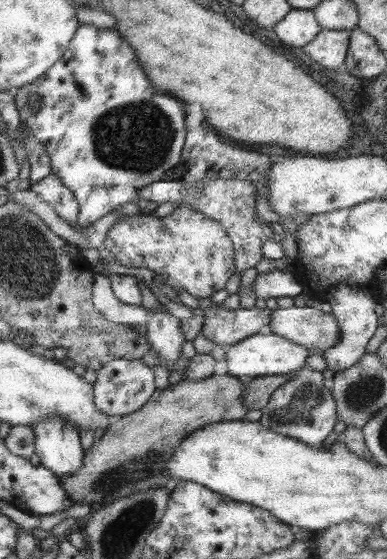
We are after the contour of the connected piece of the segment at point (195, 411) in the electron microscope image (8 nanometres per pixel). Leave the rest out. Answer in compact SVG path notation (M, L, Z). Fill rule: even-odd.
M229 374L211 375L197 380L181 380L178 383L155 389L145 405L139 410L120 418L113 419L103 431L99 440L93 441L90 448L84 450L81 466L72 473L61 475L58 478L59 487L73 505L100 504L103 496L117 490L125 484L131 484L135 480L143 480L149 476L159 476L163 472L163 466L169 462L170 455L174 454L174 447L183 438L187 438L194 430L213 424L215 422L229 422L242 420L248 408L241 404L240 392L243 388L243 379L237 379Z

